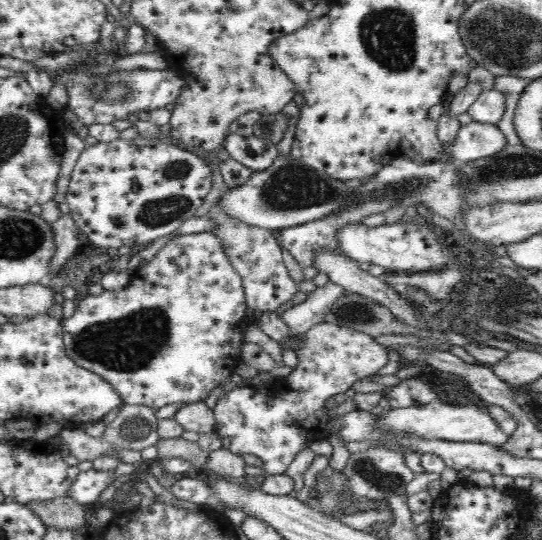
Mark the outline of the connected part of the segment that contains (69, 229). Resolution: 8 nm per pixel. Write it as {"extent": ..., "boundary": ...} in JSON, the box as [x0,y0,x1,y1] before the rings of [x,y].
{"extent":[50,214,83,276],"boundary":[[[65,214],[52,224],[53,233],[55,233],[55,244],[57,244],[57,252],[53,253],[50,260],[51,276],[60,272],[60,270],[68,263],[69,258],[78,252],[83,237],[78,237],[81,232],[77,229],[71,219],[71,214]]]}

